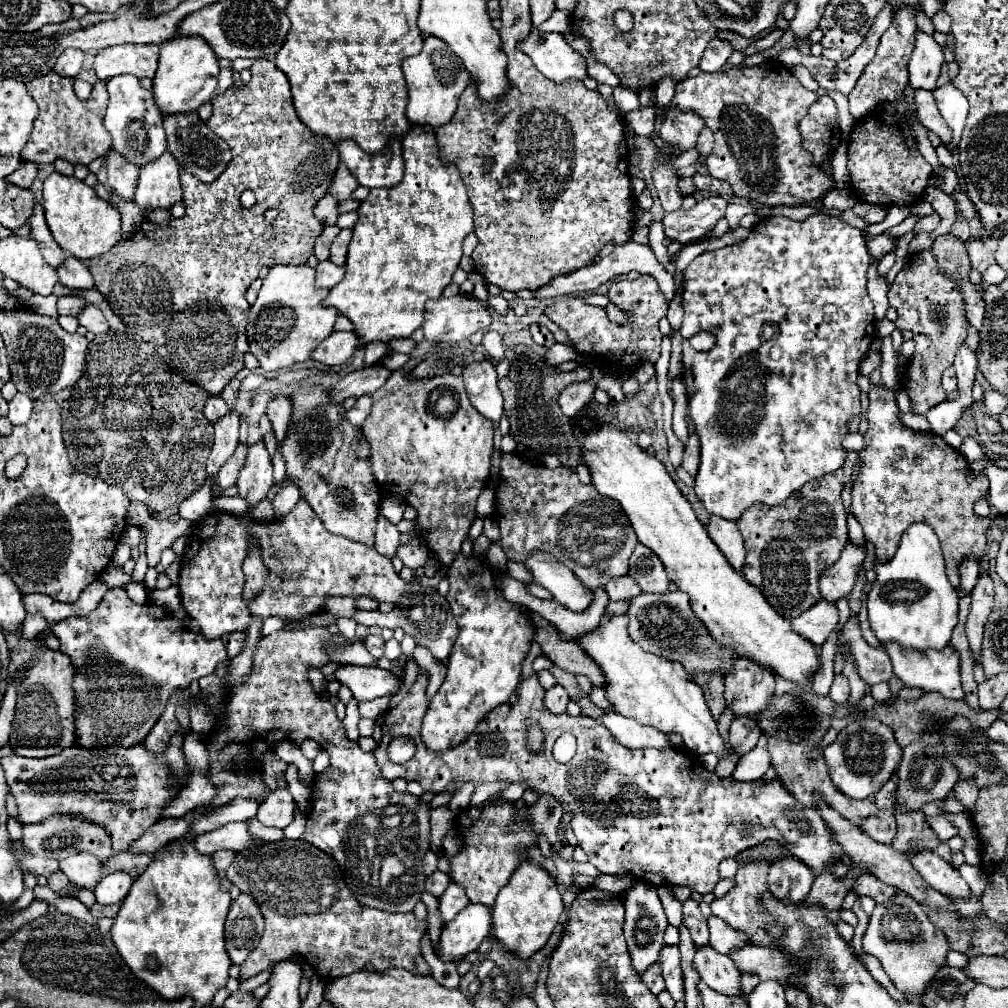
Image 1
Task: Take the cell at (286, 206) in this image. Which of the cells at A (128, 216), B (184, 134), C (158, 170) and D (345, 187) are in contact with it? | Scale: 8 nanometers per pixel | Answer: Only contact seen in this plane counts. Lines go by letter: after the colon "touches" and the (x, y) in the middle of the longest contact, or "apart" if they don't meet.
A: touches (133, 233)
B: touches (226, 166)
C: touches (181, 188)
D: touches (333, 177)

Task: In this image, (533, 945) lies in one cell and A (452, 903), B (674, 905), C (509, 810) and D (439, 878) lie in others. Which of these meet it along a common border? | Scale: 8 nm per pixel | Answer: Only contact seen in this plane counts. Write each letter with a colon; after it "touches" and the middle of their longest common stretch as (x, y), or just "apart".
A: apart
B: apart
C: touches (508, 880)
D: apart

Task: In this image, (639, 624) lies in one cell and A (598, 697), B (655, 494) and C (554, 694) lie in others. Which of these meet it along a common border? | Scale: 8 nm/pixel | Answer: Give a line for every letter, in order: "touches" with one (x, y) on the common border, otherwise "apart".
A: apart
B: touches (706, 626)
C: apart

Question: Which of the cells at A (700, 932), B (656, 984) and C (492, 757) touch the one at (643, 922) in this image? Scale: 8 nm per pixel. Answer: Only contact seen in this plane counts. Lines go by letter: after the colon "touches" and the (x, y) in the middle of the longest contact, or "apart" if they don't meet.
A: apart
B: touches (648, 967)
C: touches (646, 882)

